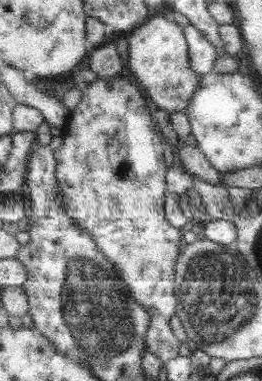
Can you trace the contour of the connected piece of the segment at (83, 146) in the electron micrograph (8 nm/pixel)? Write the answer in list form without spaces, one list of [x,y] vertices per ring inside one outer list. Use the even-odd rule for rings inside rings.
[[[88,63],[84,64],[73,72],[74,88],[81,92],[81,101],[77,107],[72,110],[72,117],[68,120],[66,128],[62,129],[62,136],[64,142],[62,146],[55,151],[55,157],[58,161],[56,179],[59,180],[60,186],[58,186],[58,195],[62,197],[62,203],[68,211],[68,218],[78,227],[88,231],[92,235],[92,239],[96,239],[96,245],[100,247],[100,251],[104,251],[104,255],[108,257],[119,269],[120,275],[123,276],[124,283],[128,283],[128,287],[131,288],[132,296],[135,297],[138,303],[144,305],[144,309],[152,315],[152,321],[150,322],[150,328],[148,328],[148,334],[146,334],[146,345],[148,350],[166,363],[171,359],[174,359],[180,355],[180,339],[178,335],[172,331],[172,325],[170,325],[170,319],[176,315],[178,299],[175,294],[176,283],[176,267],[179,261],[180,251],[182,251],[182,233],[180,228],[173,227],[170,221],[164,216],[164,193],[168,191],[167,187],[167,171],[169,169],[166,165],[166,159],[164,159],[164,145],[162,145],[162,132],[158,125],[154,123],[154,117],[152,117],[152,111],[148,99],[142,95],[142,91],[132,83],[128,81],[127,71],[125,73],[116,74],[114,77],[105,79],[102,75],[98,75],[96,71],[93,71],[88,67]]]

